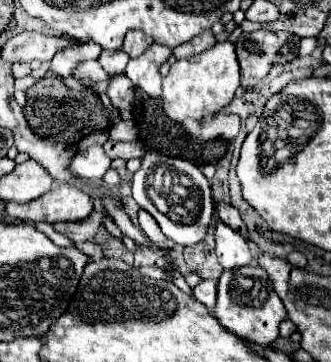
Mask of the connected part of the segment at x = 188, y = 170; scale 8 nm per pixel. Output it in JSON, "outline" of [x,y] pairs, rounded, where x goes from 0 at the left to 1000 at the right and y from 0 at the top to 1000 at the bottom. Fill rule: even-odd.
{"outline":[[[441,420],[429,431],[423,470],[411,470],[405,492],[399,492],[399,547],[417,558],[423,575],[435,575],[441,586],[453,586],[471,602],[477,624],[520,669],[532,669],[544,680],[580,680],[580,674],[610,669],[610,657],[622,657],[622,641],[628,641],[628,624],[640,608],[640,586],[647,586],[647,558],[634,541],[634,514],[628,514],[622,486],[574,442],[502,436],[495,425],[477,425],[477,420]],[[477,459],[502,459],[502,481],[495,481],[483,530],[453,525],[441,508],[441,464],[477,464]],[[465,530],[471,530],[471,552],[483,558],[489,580],[477,580],[477,569],[465,564],[465,552],[453,541]],[[489,558],[502,558],[502,569]]]}

